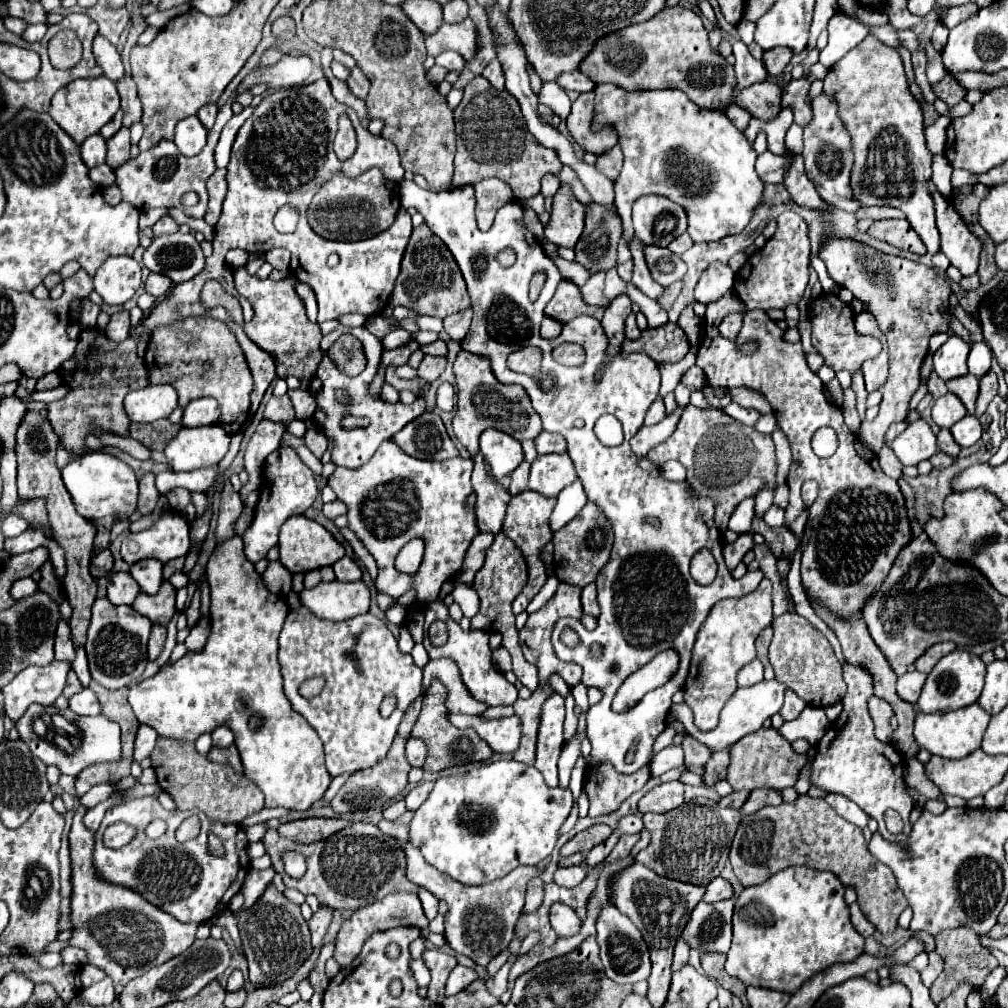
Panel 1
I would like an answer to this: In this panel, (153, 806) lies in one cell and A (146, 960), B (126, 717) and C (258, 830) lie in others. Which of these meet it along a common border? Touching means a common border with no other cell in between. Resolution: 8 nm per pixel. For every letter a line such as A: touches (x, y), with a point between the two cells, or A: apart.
A: touches (133, 890)
B: apart
C: touches (245, 835)

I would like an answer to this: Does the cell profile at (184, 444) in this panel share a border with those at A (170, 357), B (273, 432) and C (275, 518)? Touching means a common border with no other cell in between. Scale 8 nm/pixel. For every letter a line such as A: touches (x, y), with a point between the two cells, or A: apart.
A: touches (225, 430)
B: apart
C: apart

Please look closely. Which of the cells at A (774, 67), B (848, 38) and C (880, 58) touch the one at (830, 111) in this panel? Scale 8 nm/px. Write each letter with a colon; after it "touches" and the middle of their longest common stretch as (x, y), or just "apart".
A: apart
B: apart
C: touches (850, 142)

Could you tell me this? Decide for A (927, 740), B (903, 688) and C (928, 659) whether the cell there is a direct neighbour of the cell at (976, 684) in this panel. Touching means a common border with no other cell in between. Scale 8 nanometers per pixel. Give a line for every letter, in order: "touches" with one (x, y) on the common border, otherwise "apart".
A: touches (945, 711)
B: touches (922, 688)
C: touches (941, 658)

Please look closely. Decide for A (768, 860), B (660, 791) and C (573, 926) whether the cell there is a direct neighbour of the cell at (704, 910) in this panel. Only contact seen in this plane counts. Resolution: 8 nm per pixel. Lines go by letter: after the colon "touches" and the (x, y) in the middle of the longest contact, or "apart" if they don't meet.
A: apart
B: apart
C: apart

